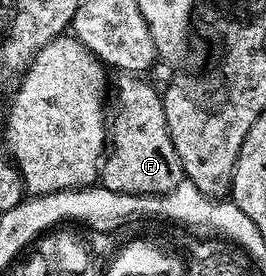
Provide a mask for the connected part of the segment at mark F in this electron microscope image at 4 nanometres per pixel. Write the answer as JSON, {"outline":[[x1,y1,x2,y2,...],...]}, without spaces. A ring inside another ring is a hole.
{"outline":[[123,74,118,77,120,80,115,84,115,104,119,109,116,110,115,116,109,120,109,151,104,155,101,161,102,179,109,185,112,192,120,192,121,194,129,194,130,196,164,196,166,192,172,192,178,184,184,183,183,167,181,166,181,158,177,158,177,150,173,150,173,138,169,138,169,126,165,122,165,110,163,109,163,98,160,89,155,89,153,85,146,84,146,79,140,78,135,74]]}

